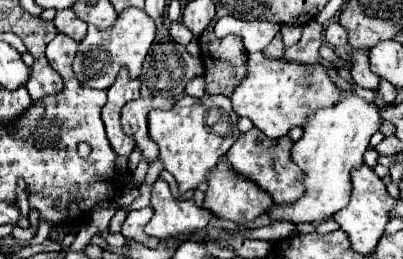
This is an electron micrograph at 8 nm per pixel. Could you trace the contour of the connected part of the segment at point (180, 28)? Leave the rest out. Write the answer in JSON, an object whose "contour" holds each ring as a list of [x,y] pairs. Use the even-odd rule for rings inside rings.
{"contour":[[[180,21],[170,23],[170,35],[172,35],[172,39],[174,39],[176,43],[180,43],[180,45],[188,45],[190,39],[192,39],[192,33],[190,33],[190,31],[184,27],[184,23],[180,23]]]}

